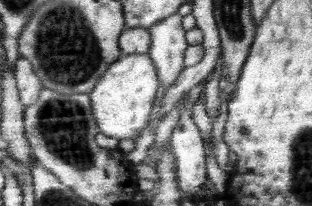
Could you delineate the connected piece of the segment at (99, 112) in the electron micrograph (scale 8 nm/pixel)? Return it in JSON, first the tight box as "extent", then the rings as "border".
{"extent":[88,54,158,140],"border":[[[130,54],[122,57],[122,60],[114,62],[114,68],[110,68],[110,72],[105,72],[101,76],[102,80],[98,80],[96,87],[88,96],[92,101],[94,120],[97,121],[98,128],[106,136],[111,136],[120,140],[136,140],[138,132],[142,128],[146,128],[152,106],[154,106],[154,98],[158,92],[158,70],[154,62],[147,54]]]}

